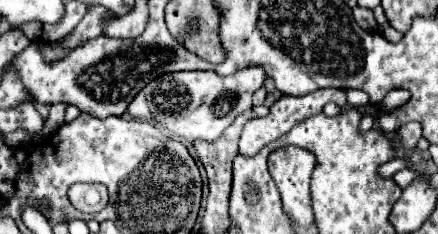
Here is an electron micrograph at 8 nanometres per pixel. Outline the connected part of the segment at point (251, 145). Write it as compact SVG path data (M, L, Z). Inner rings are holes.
M326 88L326 90L316 90L316 92L310 92L310 94L304 94L304 96L282 96L280 100L274 102L274 106L270 108L270 114L266 118L254 118L254 120L248 120L244 124L242 138L240 138L240 154L254 156L260 148L264 148L272 140L280 138L282 134L286 134L296 122L322 112L322 108L328 102L336 102L338 106L344 106L346 104L346 92L336 90L336 88Z

